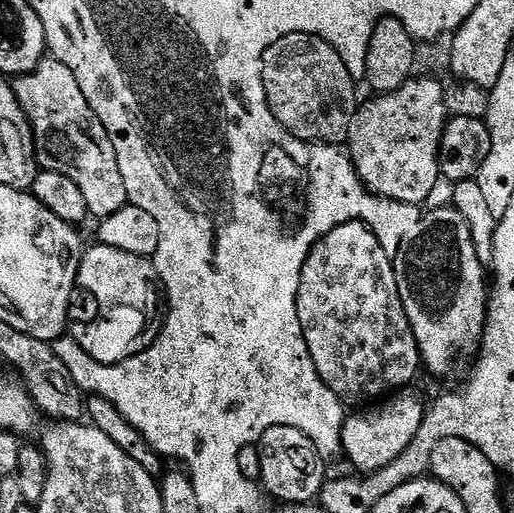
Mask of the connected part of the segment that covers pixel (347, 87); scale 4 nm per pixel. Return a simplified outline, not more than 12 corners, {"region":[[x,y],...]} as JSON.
{"region":[[289,33],[263,54],[269,109],[331,145],[357,114],[337,49]]}

